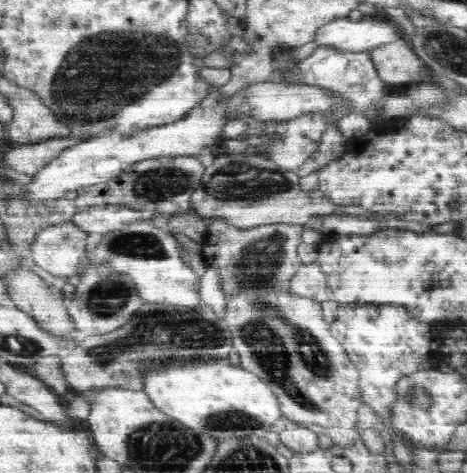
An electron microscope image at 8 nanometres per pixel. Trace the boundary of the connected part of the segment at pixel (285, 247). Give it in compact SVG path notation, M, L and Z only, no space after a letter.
M225 218L209 220L201 253L207 265L215 265L221 277L221 289L228 302L235 292L247 288L275 289L286 292L291 279L302 266L297 254L301 241L301 224L267 224L252 228L235 228Z

